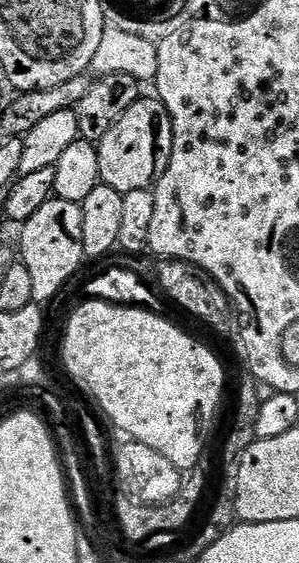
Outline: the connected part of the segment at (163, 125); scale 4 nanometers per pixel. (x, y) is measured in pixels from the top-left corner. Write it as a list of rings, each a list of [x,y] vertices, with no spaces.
[[[143,96],[133,102],[128,109],[118,117],[116,124],[108,128],[108,132],[97,143],[98,147],[98,173],[101,181],[108,186],[115,186],[119,192],[138,190],[155,181],[165,170],[172,156],[174,147],[174,122],[162,99],[157,96]]]

